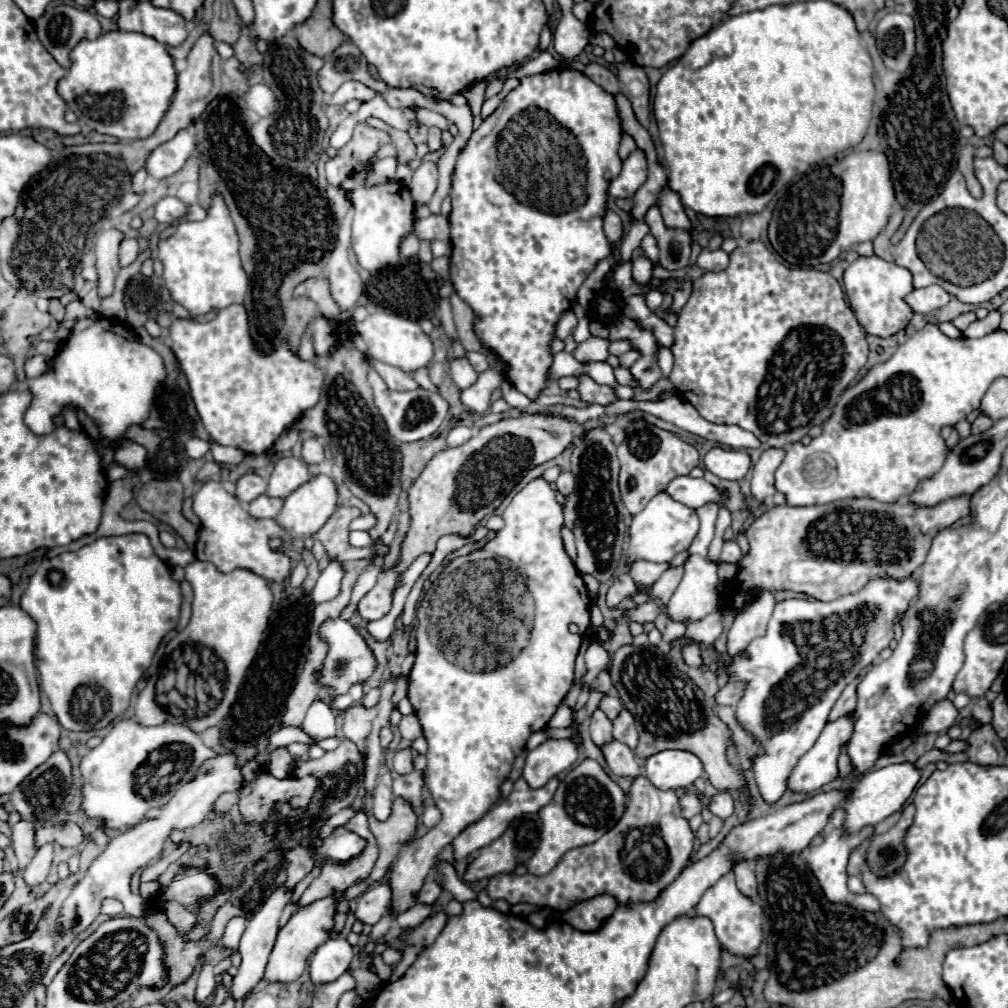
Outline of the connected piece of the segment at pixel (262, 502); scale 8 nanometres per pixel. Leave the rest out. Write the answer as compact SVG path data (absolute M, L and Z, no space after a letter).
M258 496L246 508L248 508L250 516L254 516L254 518L276 518L282 508L282 500L270 498L270 496Z

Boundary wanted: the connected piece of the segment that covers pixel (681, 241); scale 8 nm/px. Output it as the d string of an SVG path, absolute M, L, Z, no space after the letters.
M650 208L644 216L644 222L650 226L650 234L658 238L660 248L660 266L666 270L676 270L688 266L692 236L684 230L670 230L662 222L658 208Z

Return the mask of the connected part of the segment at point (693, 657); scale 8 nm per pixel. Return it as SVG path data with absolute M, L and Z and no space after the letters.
M694 640L690 644L682 646L682 658L692 668L702 668L702 656L700 656L700 652L702 652L702 646L698 642L694 642Z

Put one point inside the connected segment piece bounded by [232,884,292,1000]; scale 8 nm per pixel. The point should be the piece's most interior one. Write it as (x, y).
(257, 942)

